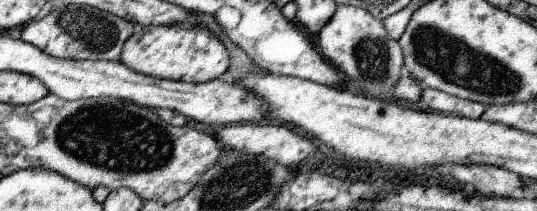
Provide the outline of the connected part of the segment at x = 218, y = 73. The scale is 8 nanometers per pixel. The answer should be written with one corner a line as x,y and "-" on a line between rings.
174,24
174,26
146,26
136,28
134,34
124,42
120,60
126,68
172,82
188,82
188,84
206,84
218,78
226,78
226,70
230,66
230,56
226,46
204,30
200,24

